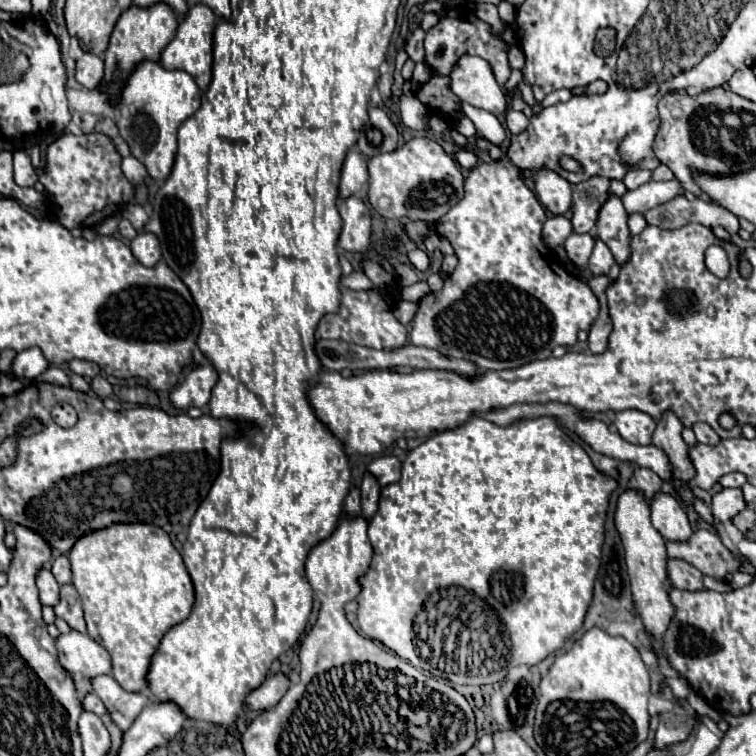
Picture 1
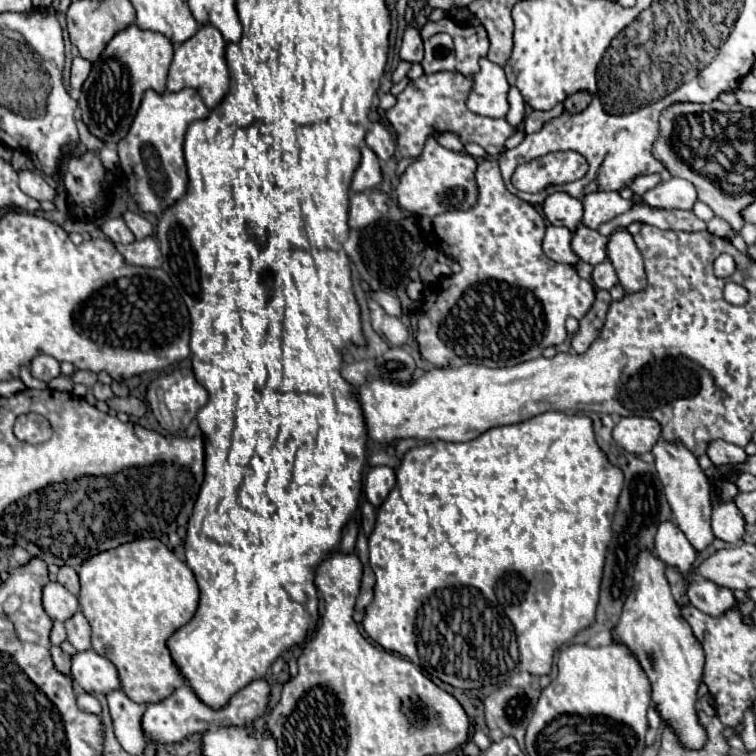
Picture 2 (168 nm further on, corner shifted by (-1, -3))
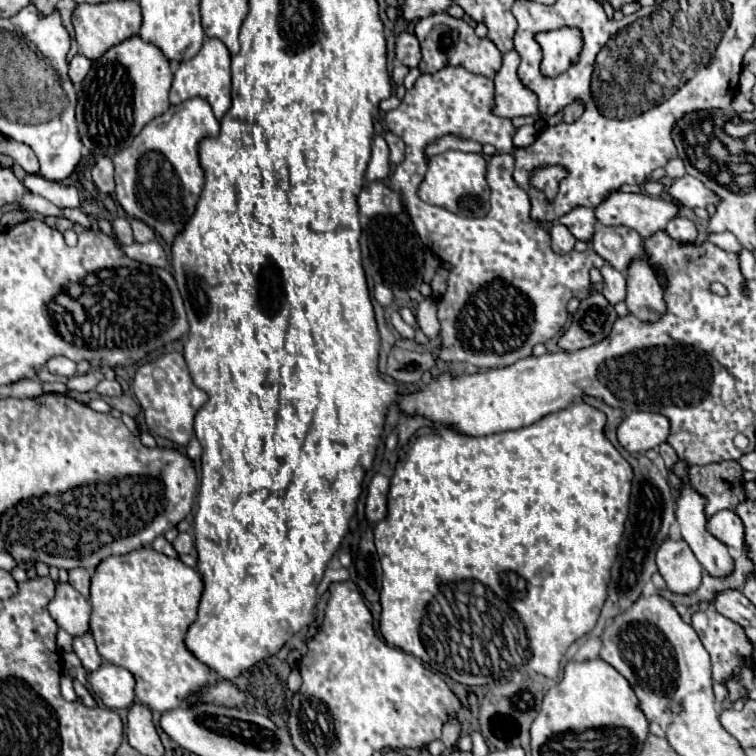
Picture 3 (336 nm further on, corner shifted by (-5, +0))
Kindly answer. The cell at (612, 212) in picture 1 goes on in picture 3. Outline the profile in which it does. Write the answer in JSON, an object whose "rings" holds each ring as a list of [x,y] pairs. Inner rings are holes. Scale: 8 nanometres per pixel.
{"rings":[[[632,261],[628,269],[626,305],[628,305],[628,311],[644,323],[660,321],[662,315],[666,313],[664,291],[652,267],[644,261]]]}

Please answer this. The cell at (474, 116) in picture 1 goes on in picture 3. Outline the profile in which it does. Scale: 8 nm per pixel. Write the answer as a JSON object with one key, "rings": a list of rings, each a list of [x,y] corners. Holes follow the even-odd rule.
{"rings":[[[524,125],[518,129],[518,133],[514,135],[514,145],[516,147],[528,147],[530,143],[534,143],[536,139],[536,129],[534,125]]]}

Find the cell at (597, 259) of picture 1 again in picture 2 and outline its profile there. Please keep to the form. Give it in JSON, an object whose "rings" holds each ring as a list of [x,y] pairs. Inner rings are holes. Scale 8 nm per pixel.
{"rings":[[[604,260],[604,262],[594,266],[592,282],[594,282],[596,288],[602,288],[602,290],[610,290],[618,282],[618,276],[616,276],[614,266],[612,266],[610,260]]]}

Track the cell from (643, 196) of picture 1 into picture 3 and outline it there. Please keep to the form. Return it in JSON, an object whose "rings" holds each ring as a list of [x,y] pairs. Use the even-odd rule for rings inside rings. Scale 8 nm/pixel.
{"rings":[[[692,175],[676,179],[668,187],[668,193],[672,195],[674,201],[678,201],[680,205],[692,207],[692,209],[720,203],[720,197],[714,191],[710,191],[708,187],[704,187],[704,183],[700,183],[700,179],[692,177]]]}

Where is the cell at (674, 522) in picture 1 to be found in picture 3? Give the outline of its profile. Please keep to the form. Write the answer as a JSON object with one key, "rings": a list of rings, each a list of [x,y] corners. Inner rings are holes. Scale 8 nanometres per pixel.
{"rings":[[[666,539],[656,553],[658,573],[676,595],[692,595],[702,583],[702,567],[684,541]]]}

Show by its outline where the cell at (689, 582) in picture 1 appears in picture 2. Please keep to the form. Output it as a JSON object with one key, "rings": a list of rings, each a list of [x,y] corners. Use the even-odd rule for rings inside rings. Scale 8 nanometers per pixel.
{"rings":[[[694,578],[688,584],[686,596],[692,606],[696,606],[706,614],[720,614],[720,610],[728,610],[728,606],[734,606],[736,602],[730,588],[716,586],[714,582],[708,582],[702,578]]]}

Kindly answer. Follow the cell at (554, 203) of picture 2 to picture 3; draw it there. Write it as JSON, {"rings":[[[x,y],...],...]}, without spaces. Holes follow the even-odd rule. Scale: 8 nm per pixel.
{"rings":[[[576,207],[570,213],[566,213],[560,219],[560,223],[564,223],[578,241],[590,241],[594,235],[594,227],[596,227],[598,219],[594,215],[594,209]]]}

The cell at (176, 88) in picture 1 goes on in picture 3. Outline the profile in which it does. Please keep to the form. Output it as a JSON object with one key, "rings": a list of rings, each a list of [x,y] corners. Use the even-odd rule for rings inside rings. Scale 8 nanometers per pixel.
{"rings":[[[194,97],[180,105],[172,105],[164,115],[152,119],[128,149],[114,155],[116,203],[130,217],[144,221],[172,245],[174,237],[184,231],[192,217],[204,187],[198,145],[206,137],[218,137],[218,133],[220,123],[204,99]]]}

